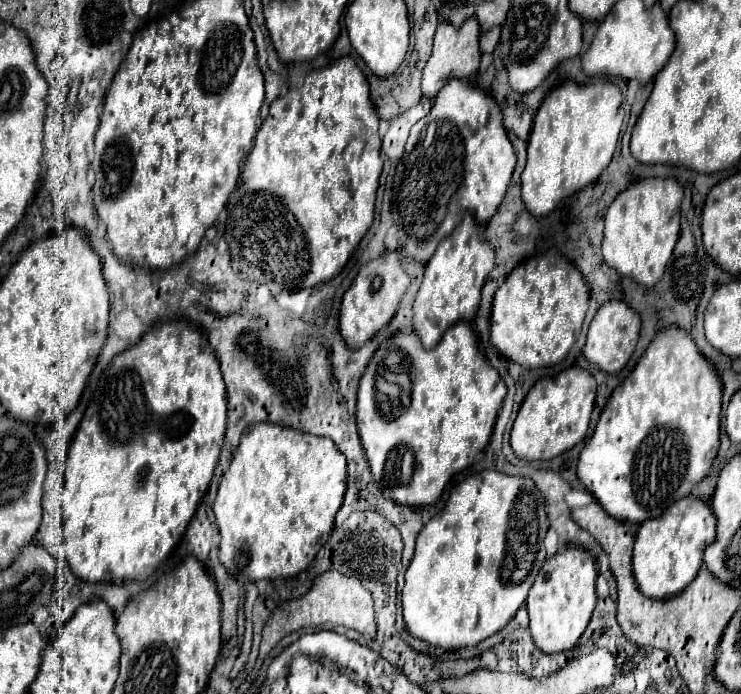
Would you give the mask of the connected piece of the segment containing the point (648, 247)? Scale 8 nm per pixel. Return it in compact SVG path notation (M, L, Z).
M648 177L622 191L612 201L604 217L604 261L620 275L634 279L640 285L656 285L656 281L664 275L664 267L670 261L672 249L678 241L682 197L682 185L672 177Z

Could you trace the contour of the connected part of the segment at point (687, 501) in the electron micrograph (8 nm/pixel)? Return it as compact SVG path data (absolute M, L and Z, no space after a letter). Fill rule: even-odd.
M688 495L670 505L658 519L648 519L636 533L632 569L640 591L650 599L678 595L698 573L708 543L716 539L716 517L710 505Z

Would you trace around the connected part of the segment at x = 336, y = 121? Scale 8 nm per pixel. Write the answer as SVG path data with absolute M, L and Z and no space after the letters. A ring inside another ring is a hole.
M342 57L322 71L308 73L302 89L278 97L270 105L270 115L264 119L254 149L244 163L240 175L242 183L238 185L236 195L230 195L228 199L224 237L230 245L232 261L252 283L266 285L272 295L330 281L342 271L348 257L372 225L380 173L378 113L370 101L368 81L356 67L354 59ZM284 207L292 215L284 215ZM290 217L296 225L290 225Z

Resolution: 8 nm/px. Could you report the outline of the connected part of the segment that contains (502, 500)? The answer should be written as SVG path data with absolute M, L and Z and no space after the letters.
M482 471L456 485L446 507L422 527L416 539L414 559L406 571L402 607L410 635L444 651L452 651L460 647L474 647L506 627L526 601L528 589L544 565L546 551L542 541L546 531L548 519L544 497L530 477Z

